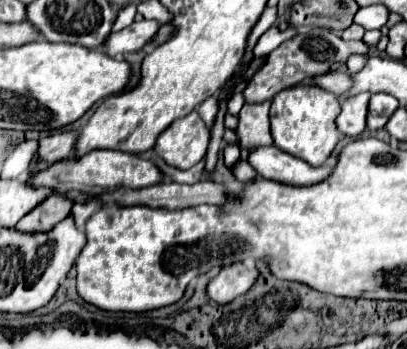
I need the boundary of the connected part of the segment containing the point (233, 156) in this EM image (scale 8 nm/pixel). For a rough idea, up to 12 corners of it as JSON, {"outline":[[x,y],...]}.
{"outline":[[227,144],[225,166],[233,170],[235,162],[241,158],[239,148],[235,144]]}

